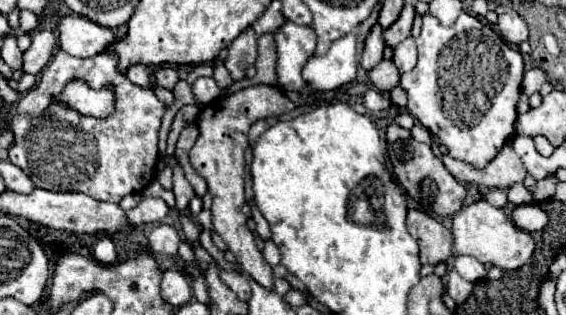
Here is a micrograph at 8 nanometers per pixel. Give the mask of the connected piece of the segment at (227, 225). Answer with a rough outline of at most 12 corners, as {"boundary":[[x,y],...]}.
{"boundary":[[256,84],[202,106],[190,162],[244,272],[276,276],[242,214],[248,128],[296,106]]}

